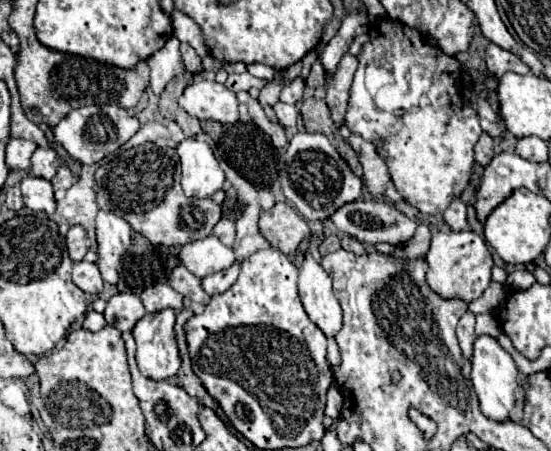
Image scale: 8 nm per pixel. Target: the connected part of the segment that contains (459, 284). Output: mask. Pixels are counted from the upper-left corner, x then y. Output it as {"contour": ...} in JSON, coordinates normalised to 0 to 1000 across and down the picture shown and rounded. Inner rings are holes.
{"contour":[[[804,510],[786,519],[782,550],[775,559],[775,625],[786,647],[800,661],[833,661],[840,670],[858,670],[880,647],[891,625],[891,559],[873,523],[862,514],[819,514]]]}

